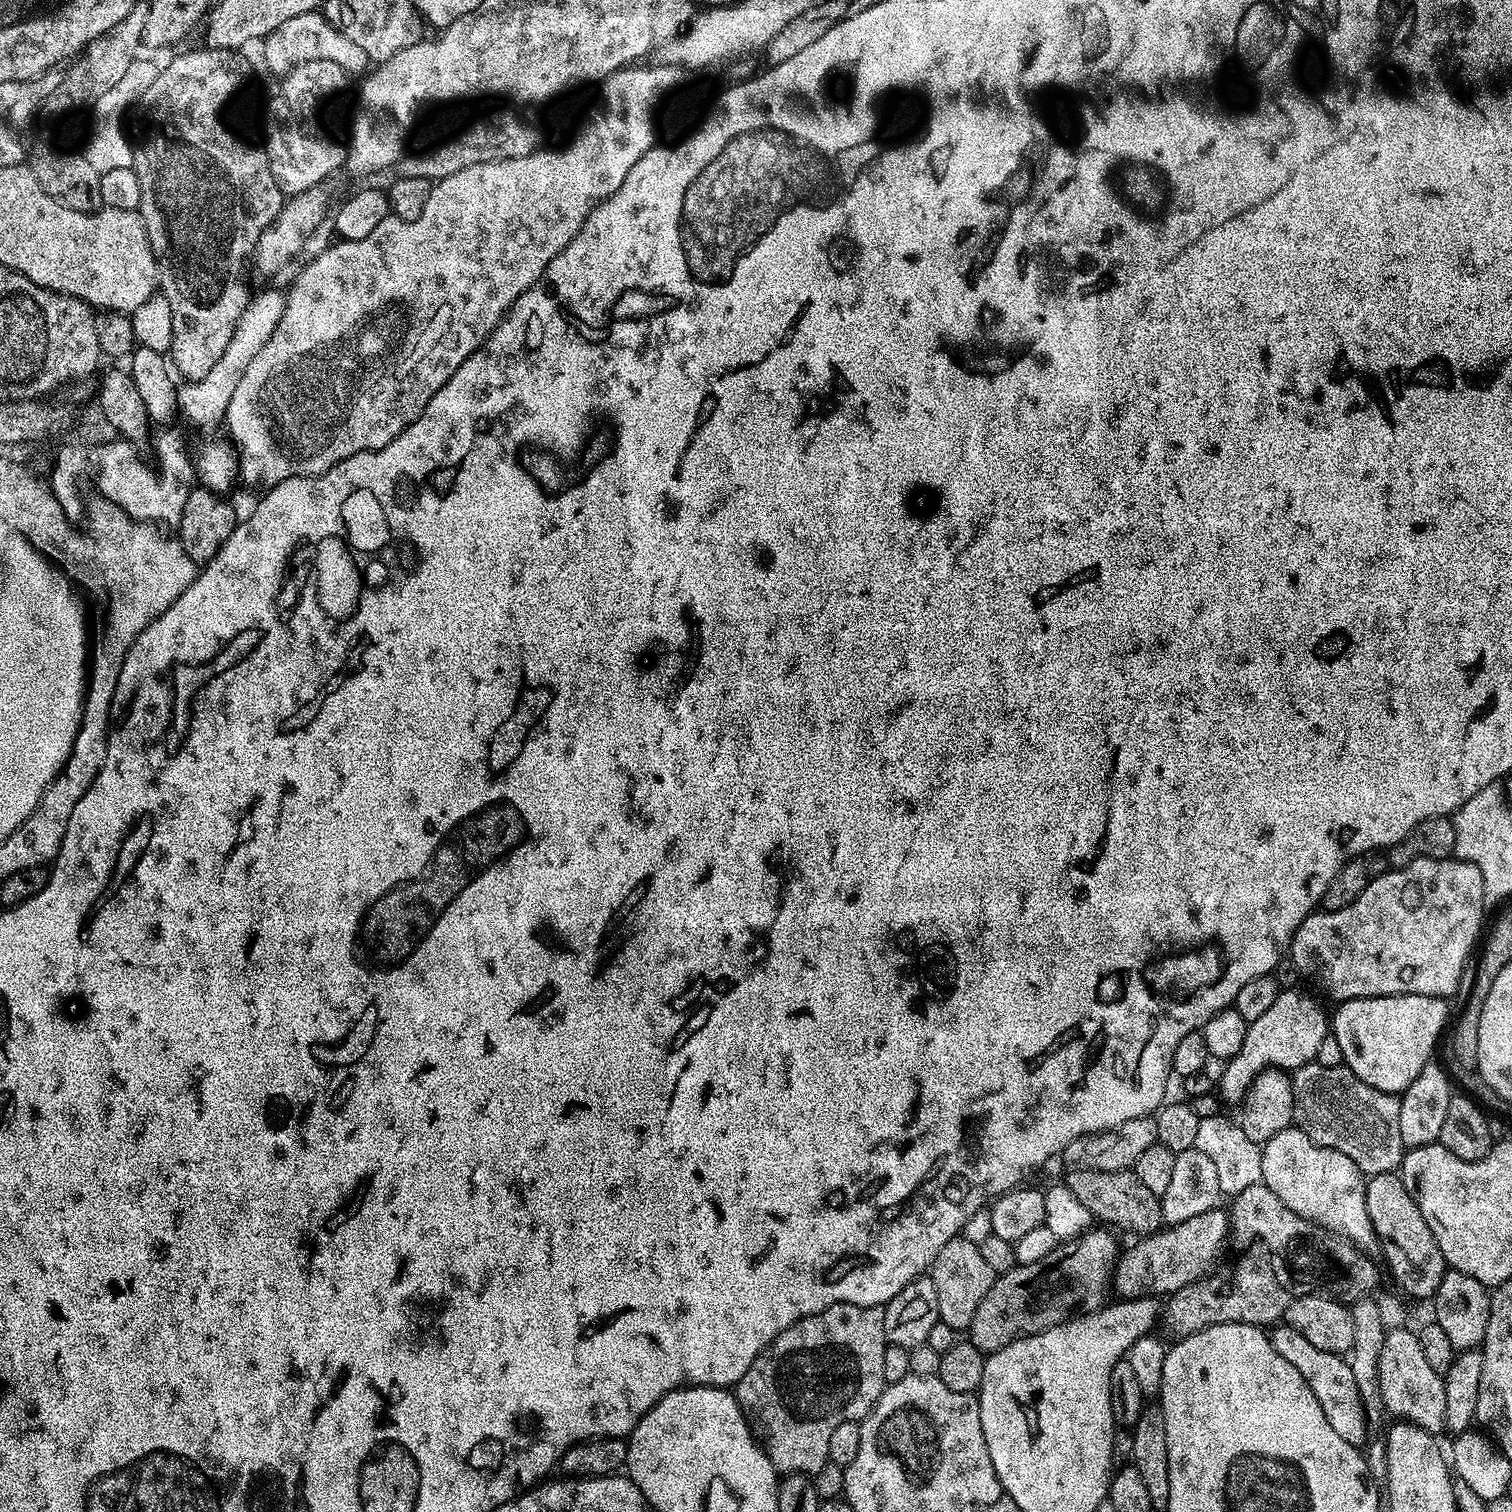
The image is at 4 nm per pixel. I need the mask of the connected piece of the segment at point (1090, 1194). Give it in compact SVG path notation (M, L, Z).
M1073 1167L1072 1173L1066 1177L1068 1189L1090 1210L1097 1221L1105 1222L1120 1228L1129 1228L1136 1234L1151 1234L1161 1231L1164 1224L1164 1212L1160 1208L1160 1197L1150 1194L1142 1182L1138 1182L1135 1171L1125 1170L1111 1172L1110 1170L1094 1170L1093 1168Z

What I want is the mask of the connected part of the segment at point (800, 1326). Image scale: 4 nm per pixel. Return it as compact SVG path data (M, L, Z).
M831 1304L826 1310L822 1310L816 1316L807 1316L791 1324L785 1332L778 1334L778 1338L774 1338L761 1350L758 1358L754 1358L750 1370L746 1370L746 1374L742 1374L742 1378L734 1385L734 1395L738 1406L744 1411L744 1417L747 1418L748 1425L752 1428L753 1436L764 1447L764 1452L770 1458L772 1465L775 1466L777 1473L807 1472L814 1474L818 1470L822 1470L822 1466L826 1466L826 1462L829 1460L830 1433L841 1422L846 1422L847 1420L863 1421L864 1417L872 1411L872 1407L874 1407L882 1393L884 1393L886 1385L884 1375L882 1374L882 1354L885 1347L883 1307L867 1308L857 1304Z

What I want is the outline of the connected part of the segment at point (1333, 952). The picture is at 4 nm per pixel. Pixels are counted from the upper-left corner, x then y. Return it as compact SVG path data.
M1419 856L1404 868L1387 871L1376 874L1353 904L1332 911L1317 910L1296 927L1290 945L1293 966L1303 979L1305 976L1314 987L1321 988L1332 1002L1410 994L1452 998L1460 988L1464 963L1472 947L1475 944L1477 947L1485 927L1482 871L1457 858L1435 860L1425 856Z

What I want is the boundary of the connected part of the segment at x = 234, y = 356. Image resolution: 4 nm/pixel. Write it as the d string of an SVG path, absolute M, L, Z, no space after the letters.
M268 288L251 297L248 308L240 316L238 326L230 338L230 346L226 346L222 358L214 364L206 378L189 380L179 385L176 394L179 415L185 416L192 424L200 428L212 428L216 423L223 421L228 414L230 398L234 398L234 390L238 390L238 382L242 382L242 374L250 367L250 362L270 342L274 330L278 330L278 322L282 322L282 314L286 310L287 295L276 288Z

